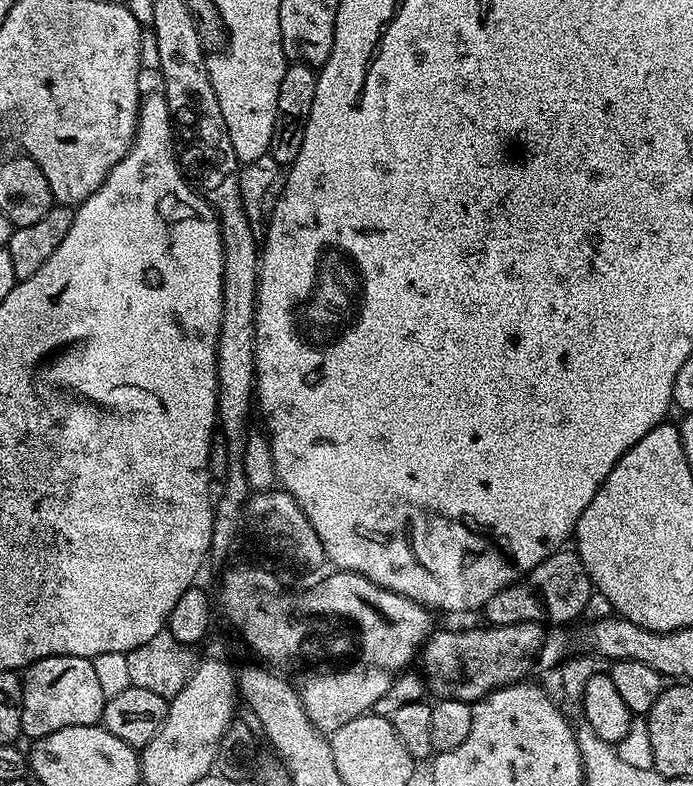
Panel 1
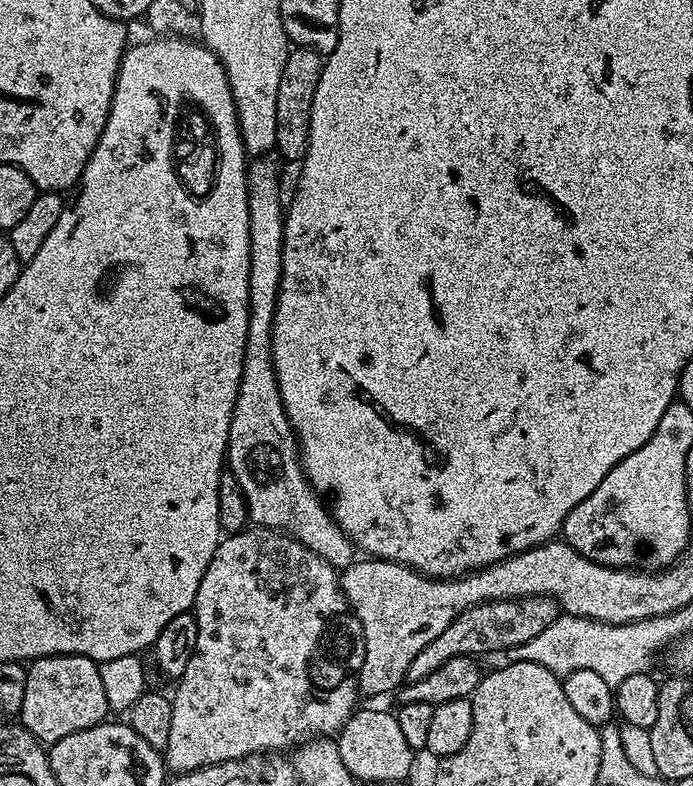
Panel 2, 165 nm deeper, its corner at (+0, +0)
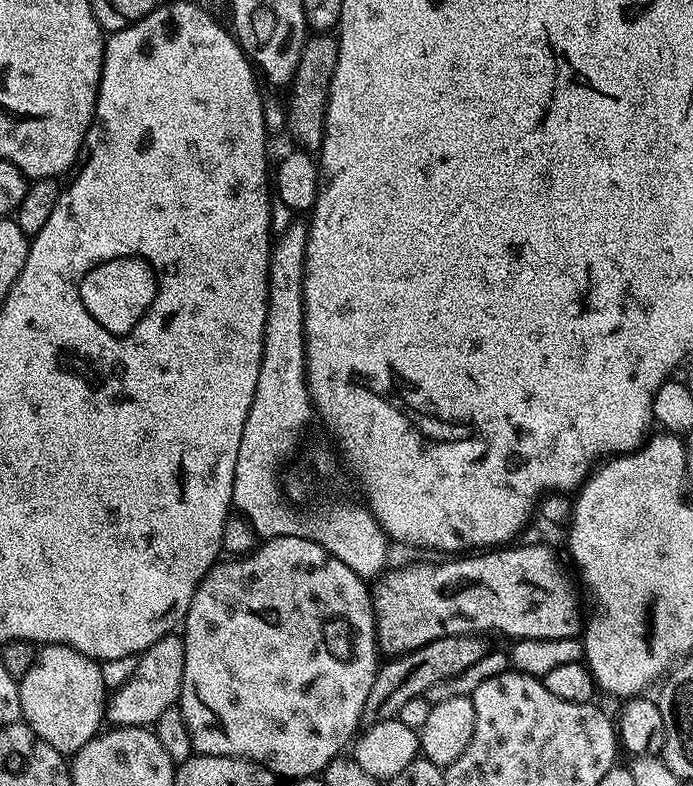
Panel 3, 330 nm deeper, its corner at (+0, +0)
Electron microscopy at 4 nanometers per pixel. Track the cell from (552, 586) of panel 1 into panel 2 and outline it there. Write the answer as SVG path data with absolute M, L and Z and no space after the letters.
M526 596L522 600L491 600L488 604L479 604L454 618L434 642L427 644L420 653L410 662L407 674L409 681L426 678L426 674L434 674L450 658L455 656L483 657L483 652L499 652L516 646L537 637L542 630L550 626L558 617L558 608L551 599Z

